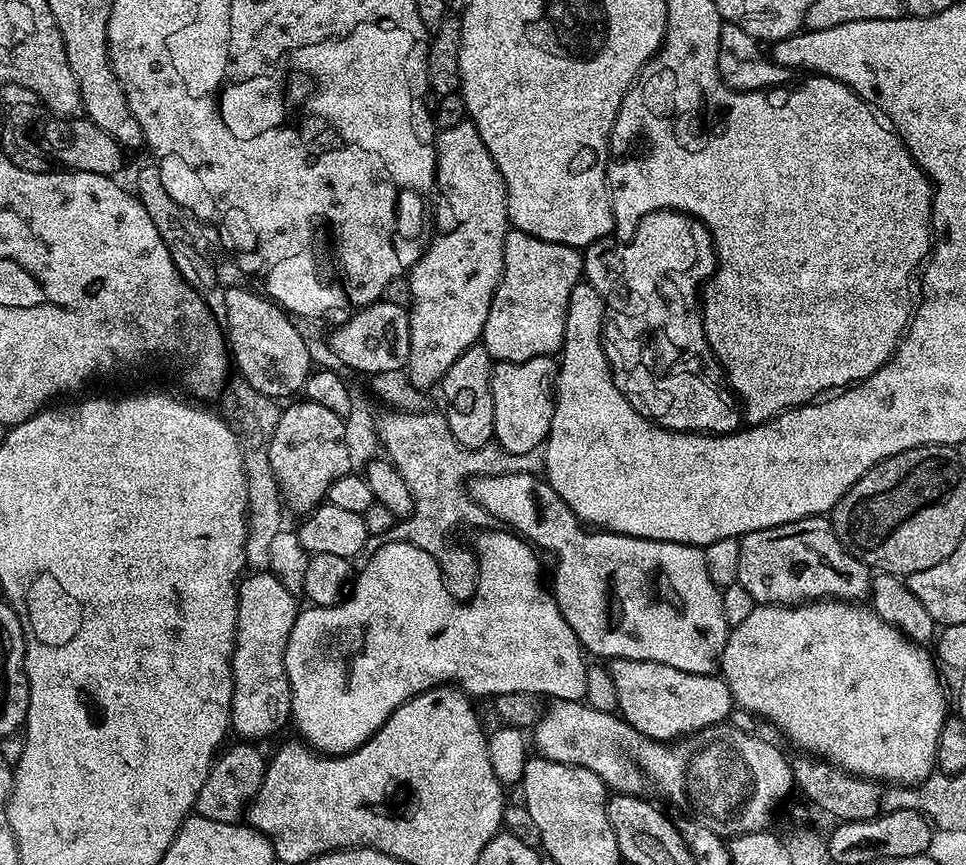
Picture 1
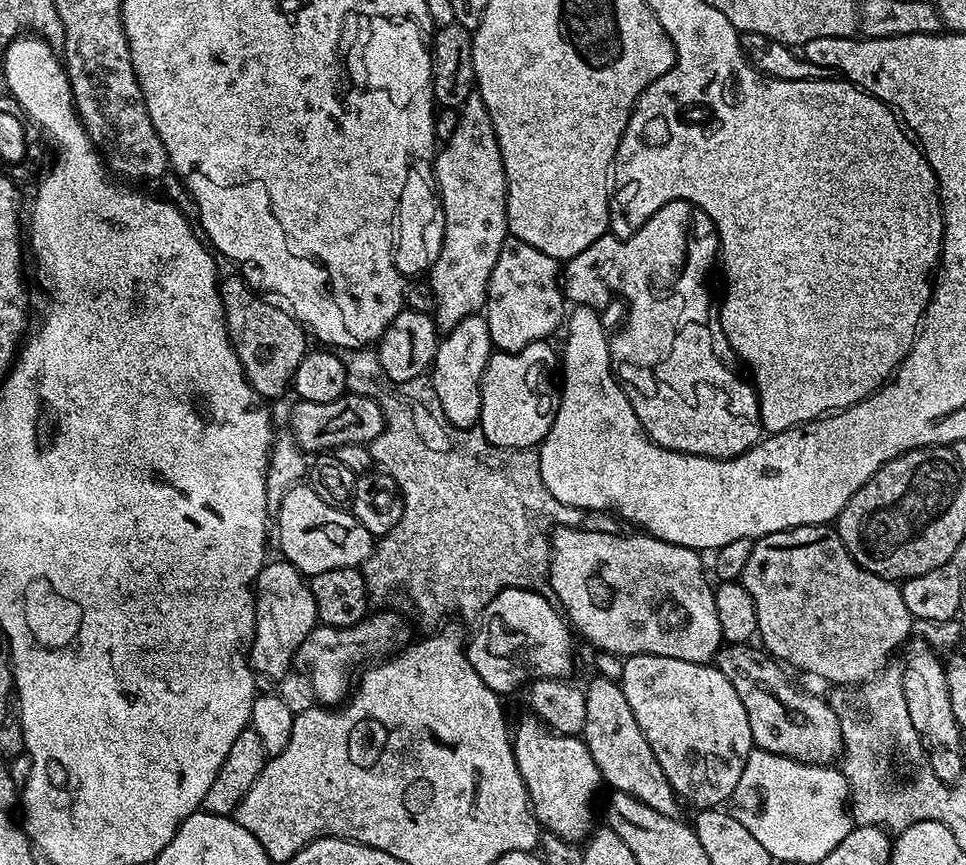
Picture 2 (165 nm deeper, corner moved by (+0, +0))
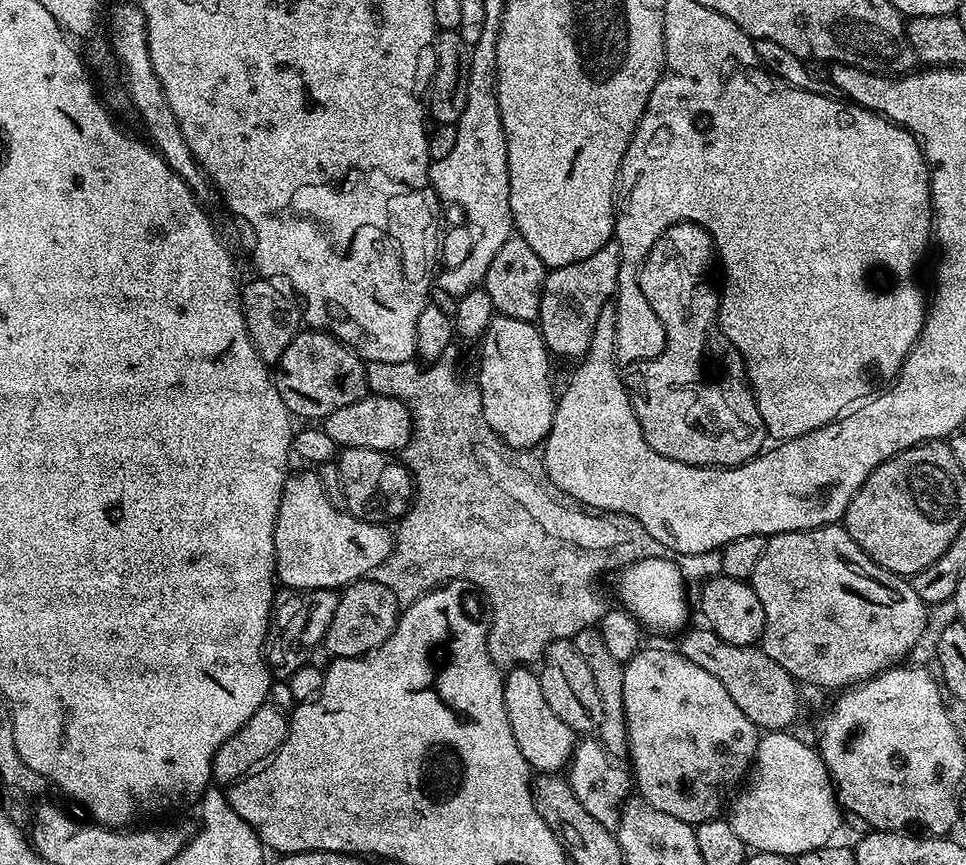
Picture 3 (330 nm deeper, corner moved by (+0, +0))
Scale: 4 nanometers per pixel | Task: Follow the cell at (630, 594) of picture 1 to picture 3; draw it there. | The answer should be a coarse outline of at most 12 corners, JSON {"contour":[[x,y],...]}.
{"contour":[[667,555],[615,577],[617,601],[664,636],[689,623],[686,576]]}

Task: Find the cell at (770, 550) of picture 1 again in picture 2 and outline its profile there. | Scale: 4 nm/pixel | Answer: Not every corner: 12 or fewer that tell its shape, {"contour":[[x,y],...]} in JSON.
{"contour":[[835,527],[752,545],[739,583],[764,651],[832,686],[913,635],[891,580]]}

